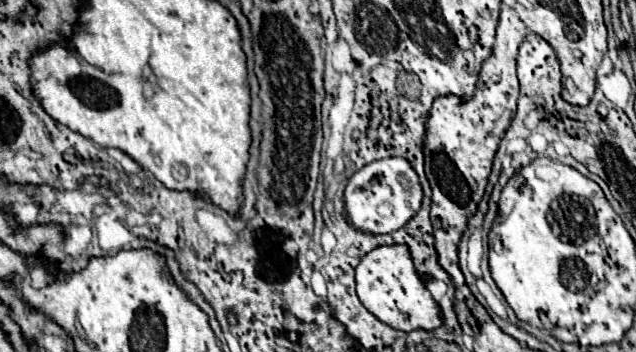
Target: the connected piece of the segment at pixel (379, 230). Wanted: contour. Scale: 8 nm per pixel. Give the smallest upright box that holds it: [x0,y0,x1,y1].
[345,158,423,234]

